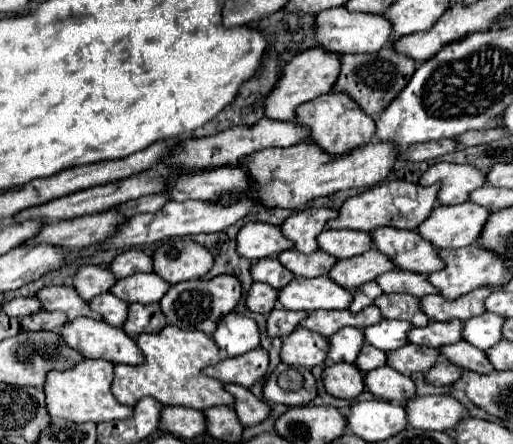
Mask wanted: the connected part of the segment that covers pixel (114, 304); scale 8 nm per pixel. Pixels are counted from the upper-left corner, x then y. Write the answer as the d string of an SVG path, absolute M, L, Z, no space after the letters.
M105 293L101 297L95 297L89 305L93 311L101 313L103 319L113 327L121 327L127 319L127 307L129 305L125 301L121 301L119 297L115 297L113 293Z

